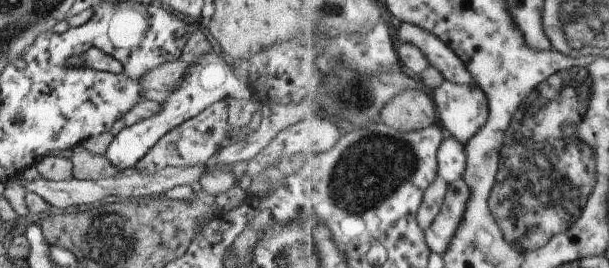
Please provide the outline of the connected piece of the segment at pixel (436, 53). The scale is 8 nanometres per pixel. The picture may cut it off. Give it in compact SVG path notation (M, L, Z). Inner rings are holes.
M403 22L399 27L399 39L405 44L416 45L446 80L456 84L475 84L476 79L464 60L440 37L424 27Z

